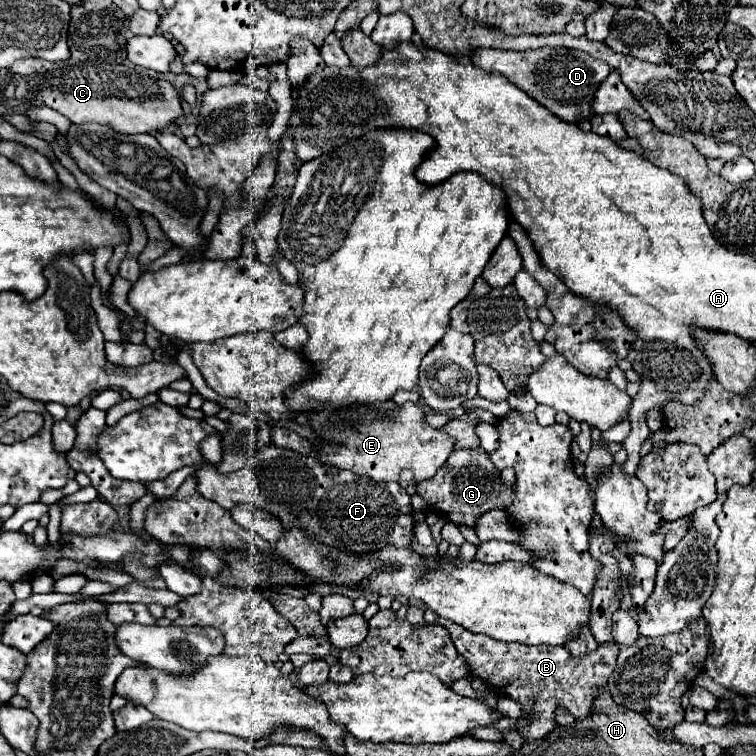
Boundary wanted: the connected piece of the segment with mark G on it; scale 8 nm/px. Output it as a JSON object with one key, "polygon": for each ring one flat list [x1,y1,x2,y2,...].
{"polygon":[[483,447,455,449,453,455,449,455,445,467,441,467,441,471,433,475,433,479,417,483,417,493,423,499,427,499,427,503,435,511,443,513,447,521,459,527,461,525,475,527,475,519,479,519,479,515,483,515,489,509,507,509,515,499,515,489,503,485,499,469,491,463]]}

